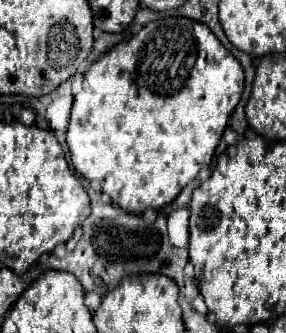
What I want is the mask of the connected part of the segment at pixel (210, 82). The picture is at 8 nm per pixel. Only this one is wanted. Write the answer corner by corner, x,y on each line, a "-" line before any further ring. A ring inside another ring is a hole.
170,17
170,19
162,19
162,21
152,21
146,27
142,27
142,31
136,33
130,41
118,43
112,51
102,55
102,59
98,59
86,71
82,91
74,97
74,103
72,103
72,115
70,115
68,133
66,133
68,149
72,155
72,167
84,179
100,183
102,191
106,195
110,195
112,203
122,207
124,211
130,211
132,215
142,215
148,207
162,209
162,207
170,205
190,181
194,181
198,177
202,167
208,167
212,163
214,149
216,149
216,145
218,145
218,141
228,125
228,119
230,119
234,107
238,105
238,101
242,97
242,91
244,91
242,65
232,57
232,53
216,39
216,35
204,23
194,23
192,19
184,19
184,17

